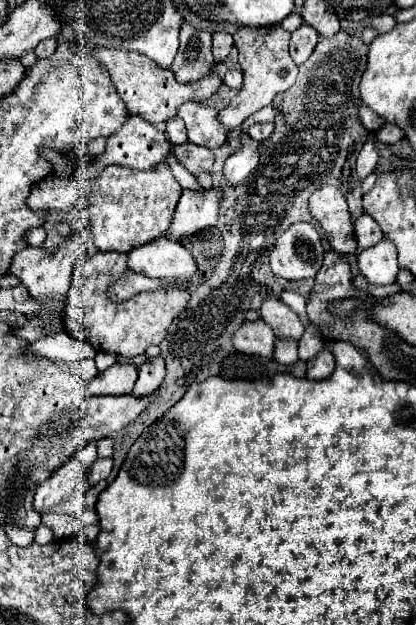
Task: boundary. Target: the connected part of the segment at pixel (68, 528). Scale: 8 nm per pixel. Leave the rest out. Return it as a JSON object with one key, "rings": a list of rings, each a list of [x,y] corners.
{"rings":[[[47,512],[43,516],[43,524],[47,524],[49,528],[53,528],[57,540],[71,538],[71,536],[79,536],[79,532],[83,528],[77,518],[67,516],[67,514],[57,514],[57,512]]]}

